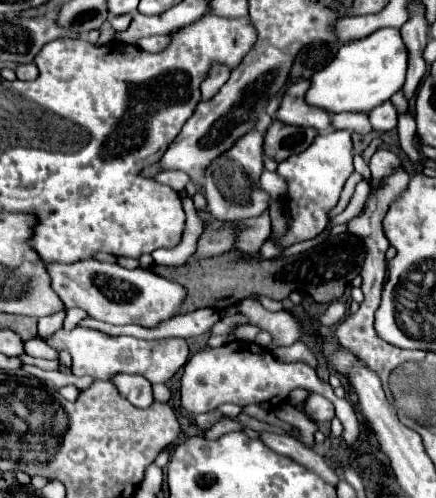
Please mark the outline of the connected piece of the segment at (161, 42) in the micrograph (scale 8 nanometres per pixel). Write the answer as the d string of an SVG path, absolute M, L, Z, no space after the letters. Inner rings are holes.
M147 36L139 40L139 48L147 52L159 52L167 46L167 42L169 42L169 36Z

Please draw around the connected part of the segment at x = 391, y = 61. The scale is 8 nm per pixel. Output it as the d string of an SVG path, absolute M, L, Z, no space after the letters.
M379 28L367 38L347 42L337 56L309 78L305 102L327 112L369 112L389 100L405 82L407 50L397 28Z

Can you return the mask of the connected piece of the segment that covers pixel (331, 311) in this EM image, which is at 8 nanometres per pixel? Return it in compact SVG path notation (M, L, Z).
M334 301L330 304L326 314L319 317L318 322L323 326L331 326L338 323L345 316L345 312L345 305L340 301Z

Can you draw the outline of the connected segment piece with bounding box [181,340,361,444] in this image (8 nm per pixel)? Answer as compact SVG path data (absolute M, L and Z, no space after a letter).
M233 340L229 344L223 344L221 348L207 348L193 354L187 364L185 372L181 376L181 402L183 408L191 414L209 412L221 404L265 404L267 408L277 408L287 394L293 388L305 388L313 390L325 398L329 398L335 404L335 414L343 424L343 440L347 444L355 444L361 436L361 422L355 412L355 406L349 398L337 398L333 394L333 388L329 382L323 382L315 368L311 368L305 362L279 362L267 348L257 346L255 342L243 342Z

